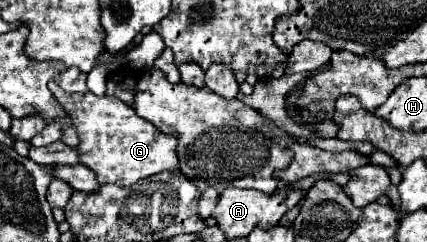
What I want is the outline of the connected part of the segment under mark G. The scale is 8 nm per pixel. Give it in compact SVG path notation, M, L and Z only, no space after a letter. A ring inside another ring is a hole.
M50 82L50 92L62 104L62 108L66 110L76 128L76 134L80 138L78 144L80 164L84 164L96 174L98 184L108 182L108 184L130 186L140 178L148 178L164 170L178 170L176 138L160 134L156 126L152 126L144 118L138 118L136 112L122 100L110 96L98 98L92 92L64 94L64 90L60 90L54 82Z

